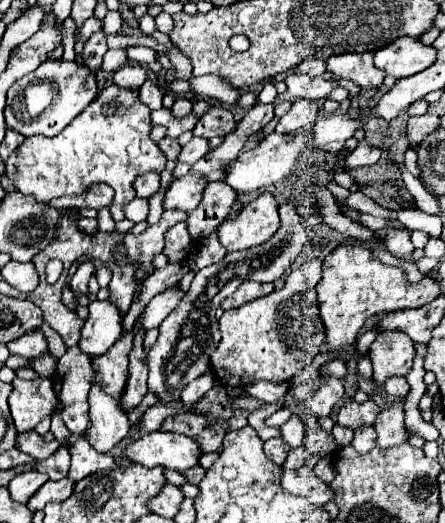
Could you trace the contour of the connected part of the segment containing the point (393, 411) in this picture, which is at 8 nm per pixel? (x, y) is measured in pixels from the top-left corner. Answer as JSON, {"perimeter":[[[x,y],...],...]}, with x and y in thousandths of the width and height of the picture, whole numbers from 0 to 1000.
{"perimeter":[[[906,765],[879,769],[870,780],[861,780],[843,803],[843,822],[847,822],[847,857],[870,860],[888,849],[910,845],[915,826],[906,811]]]}

